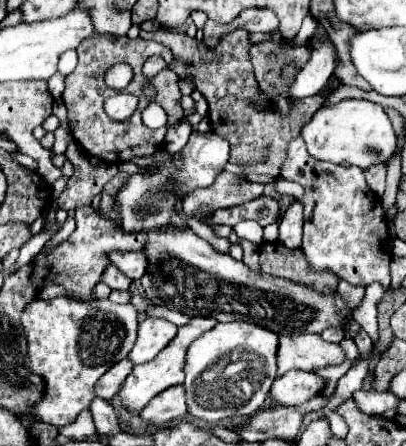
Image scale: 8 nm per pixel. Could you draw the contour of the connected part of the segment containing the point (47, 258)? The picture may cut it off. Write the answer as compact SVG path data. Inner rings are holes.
M82 206L76 208L76 230L72 236L64 242L60 242L54 248L44 248L36 260L34 260L34 286L38 286L38 292L42 292L50 284L58 284L66 288L66 292L80 300L80 302L92 302L92 290L100 282L102 272L106 270L106 254L112 250L142 250L146 244L146 234L142 232L124 232L122 226L118 226L114 220L104 218L94 206Z

